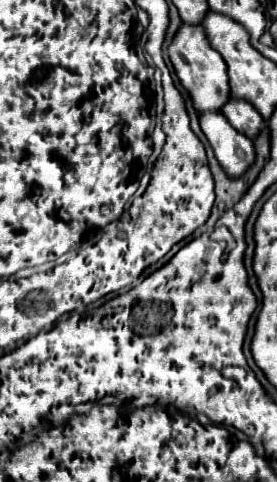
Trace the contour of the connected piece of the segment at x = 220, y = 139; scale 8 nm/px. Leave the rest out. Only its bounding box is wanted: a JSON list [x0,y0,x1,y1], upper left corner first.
[199,112,255,178]

